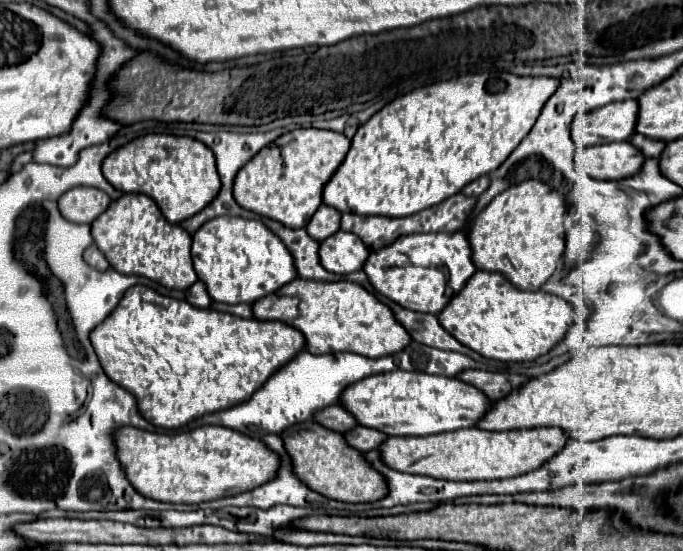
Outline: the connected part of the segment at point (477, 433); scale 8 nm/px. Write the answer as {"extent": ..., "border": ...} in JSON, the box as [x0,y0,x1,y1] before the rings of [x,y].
{"extent":[380,428,570,480],"border":[[[482,428],[454,430],[432,436],[406,436],[388,438],[382,442],[380,452],[388,466],[410,474],[428,474],[446,480],[502,480],[522,476],[542,468],[554,458],[570,440],[562,428],[534,428],[534,430],[508,430],[488,432]]]}

